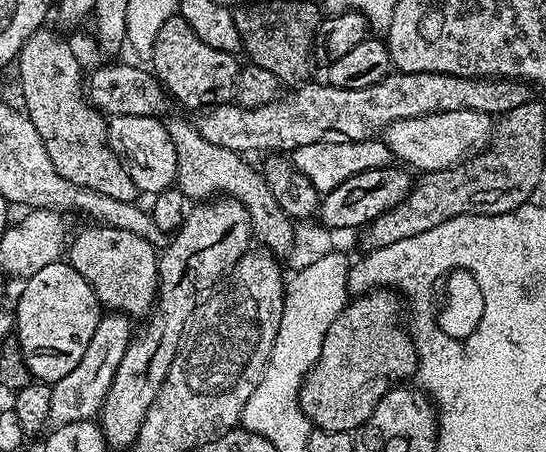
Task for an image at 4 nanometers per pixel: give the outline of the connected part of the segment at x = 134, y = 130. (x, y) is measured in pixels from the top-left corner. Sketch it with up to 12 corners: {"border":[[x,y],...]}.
{"border":[[156,116],[108,117],[138,193],[174,187],[175,142]]}

